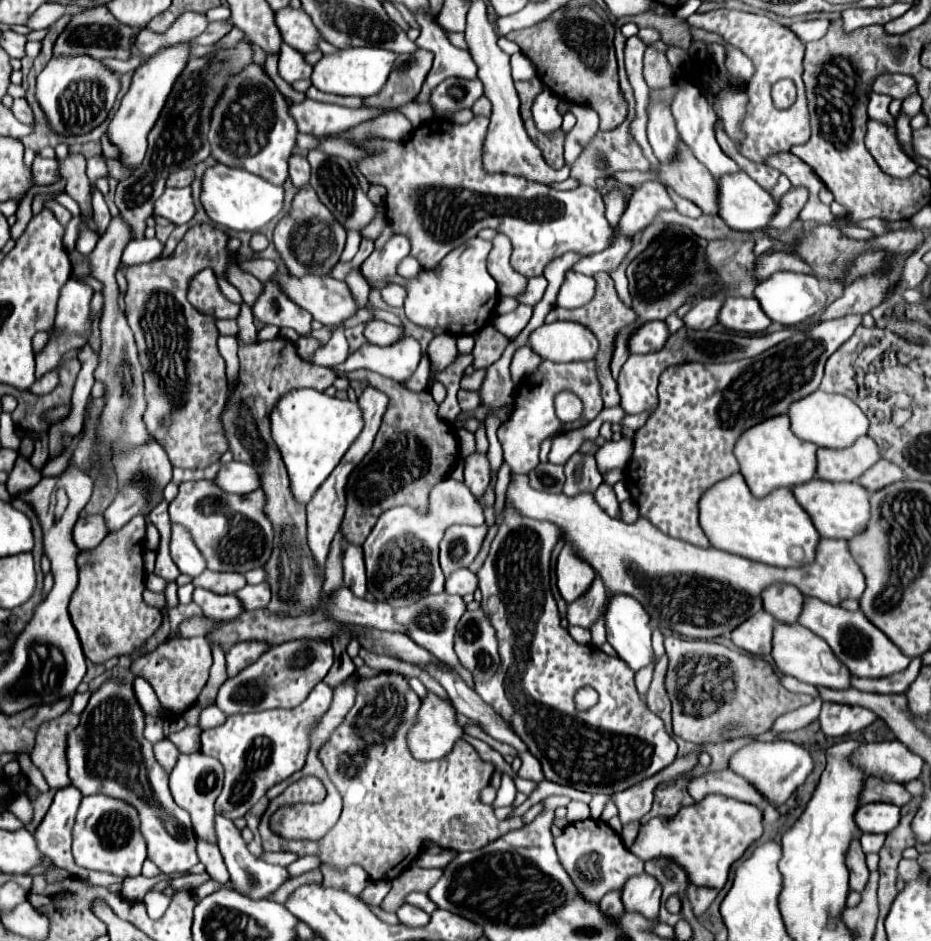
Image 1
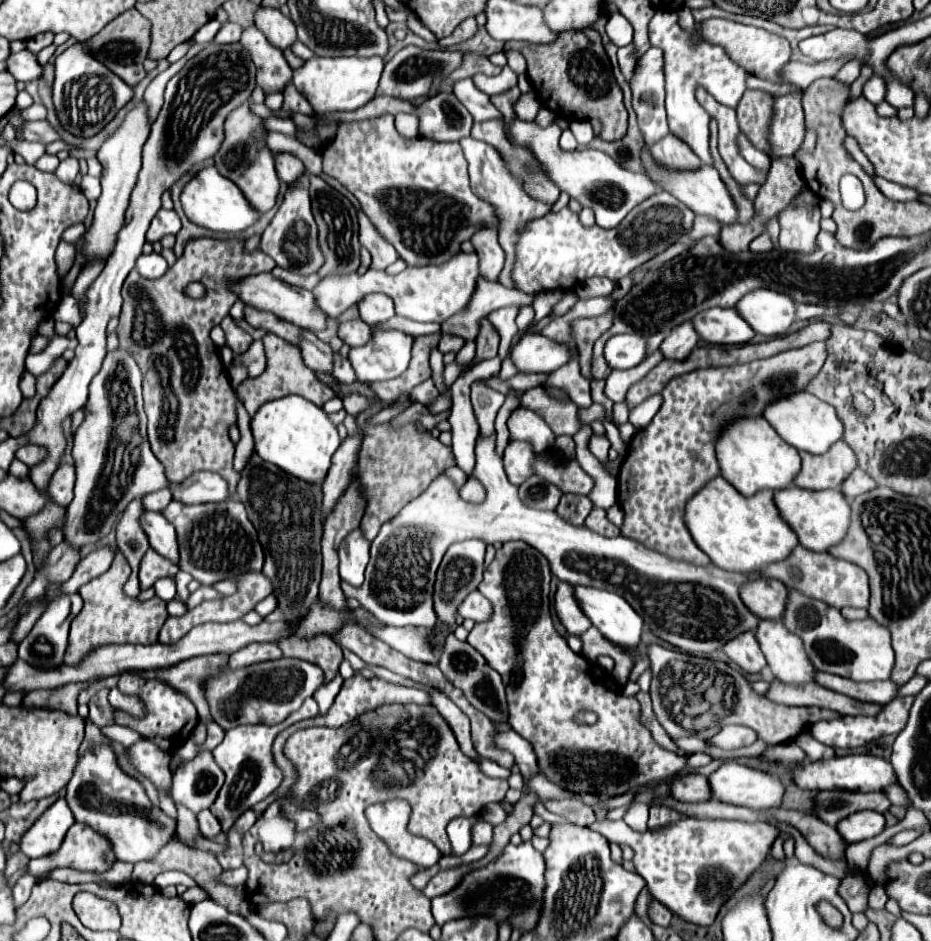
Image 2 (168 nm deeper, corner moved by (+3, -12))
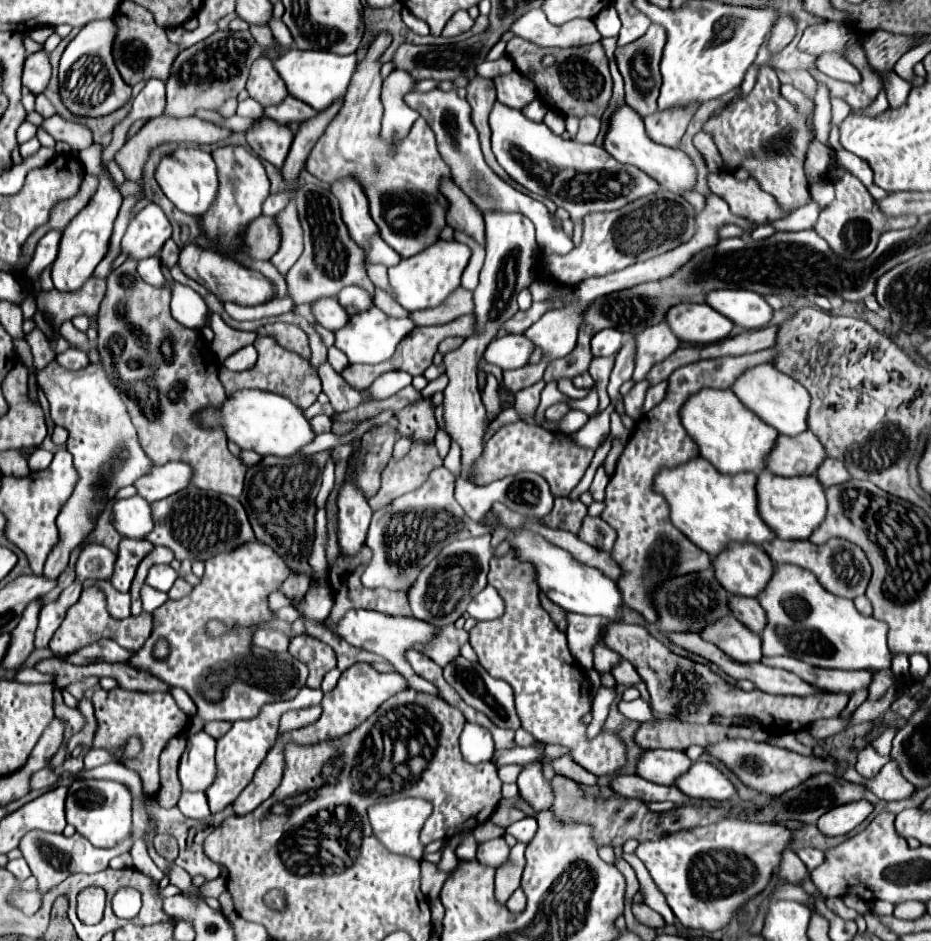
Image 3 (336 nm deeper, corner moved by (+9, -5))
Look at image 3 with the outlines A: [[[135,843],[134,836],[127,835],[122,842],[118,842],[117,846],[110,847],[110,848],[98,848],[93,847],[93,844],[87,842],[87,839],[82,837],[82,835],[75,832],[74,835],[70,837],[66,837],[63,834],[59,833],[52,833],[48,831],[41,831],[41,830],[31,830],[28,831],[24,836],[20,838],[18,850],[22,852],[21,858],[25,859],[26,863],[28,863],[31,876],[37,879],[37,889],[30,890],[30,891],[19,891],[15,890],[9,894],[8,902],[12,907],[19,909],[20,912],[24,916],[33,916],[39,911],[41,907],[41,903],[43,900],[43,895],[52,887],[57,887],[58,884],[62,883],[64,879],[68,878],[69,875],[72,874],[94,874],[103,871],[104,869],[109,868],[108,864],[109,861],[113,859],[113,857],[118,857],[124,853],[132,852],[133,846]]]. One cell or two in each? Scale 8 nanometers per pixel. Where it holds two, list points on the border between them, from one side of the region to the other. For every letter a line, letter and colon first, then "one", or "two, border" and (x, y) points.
A: one

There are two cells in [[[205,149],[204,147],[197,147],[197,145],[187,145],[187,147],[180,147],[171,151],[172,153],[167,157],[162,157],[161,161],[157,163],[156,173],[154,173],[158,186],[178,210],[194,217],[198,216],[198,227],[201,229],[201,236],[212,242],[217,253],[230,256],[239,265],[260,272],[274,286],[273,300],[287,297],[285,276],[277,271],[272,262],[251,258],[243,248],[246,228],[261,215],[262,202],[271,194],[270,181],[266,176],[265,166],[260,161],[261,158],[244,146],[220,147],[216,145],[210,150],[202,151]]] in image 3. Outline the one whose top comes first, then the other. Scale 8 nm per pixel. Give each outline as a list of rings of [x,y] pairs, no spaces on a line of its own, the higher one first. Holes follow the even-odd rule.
[[[187,145],[171,151],[167,157],[162,157],[157,163],[154,173],[158,186],[164,195],[178,210],[194,217],[205,214],[217,198],[218,172],[210,150],[197,145]]]
[[[216,145],[210,149],[210,152],[217,167],[218,190],[213,206],[210,206],[205,214],[198,216],[198,227],[201,229],[201,236],[212,242],[217,253],[230,256],[239,265],[260,272],[274,286],[273,300],[287,297],[285,276],[277,271],[272,262],[251,258],[243,248],[246,228],[254,219],[261,215],[262,202],[271,194],[270,181],[268,181],[269,178],[266,176],[265,166],[260,161],[261,158],[244,146],[220,147]]]

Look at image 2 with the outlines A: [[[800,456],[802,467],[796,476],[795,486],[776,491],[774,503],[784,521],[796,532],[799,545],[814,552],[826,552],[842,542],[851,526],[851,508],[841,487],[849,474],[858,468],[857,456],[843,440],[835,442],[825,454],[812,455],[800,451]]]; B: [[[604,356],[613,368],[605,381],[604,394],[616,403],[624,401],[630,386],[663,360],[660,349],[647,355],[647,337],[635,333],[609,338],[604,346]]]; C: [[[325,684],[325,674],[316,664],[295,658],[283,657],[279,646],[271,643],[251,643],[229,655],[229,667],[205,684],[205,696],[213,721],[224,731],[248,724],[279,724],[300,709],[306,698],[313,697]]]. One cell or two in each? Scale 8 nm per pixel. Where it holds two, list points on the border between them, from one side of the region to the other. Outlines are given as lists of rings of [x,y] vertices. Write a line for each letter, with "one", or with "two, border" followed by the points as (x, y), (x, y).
A: two, border (795, 484), (797, 487), (810, 490), (823, 490), (827, 488), (840, 490)
B: two, border (647, 355), (640, 363), (632, 367), (613, 369)
C: two, border (282, 657), (259, 661), (237, 669), (228, 668)

